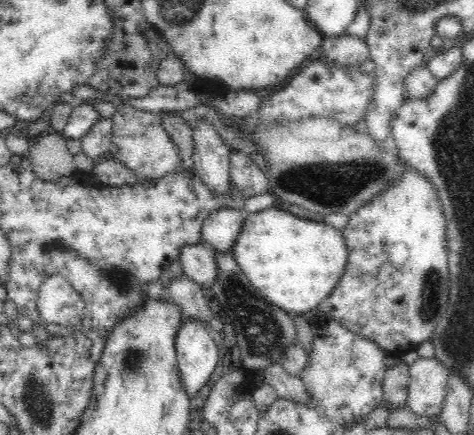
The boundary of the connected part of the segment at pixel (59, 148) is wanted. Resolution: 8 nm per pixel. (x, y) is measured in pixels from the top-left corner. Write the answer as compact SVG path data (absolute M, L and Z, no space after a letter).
M61 133L40 134L30 139L29 163L34 174L46 181L57 182L77 173L72 155L66 147L67 138Z

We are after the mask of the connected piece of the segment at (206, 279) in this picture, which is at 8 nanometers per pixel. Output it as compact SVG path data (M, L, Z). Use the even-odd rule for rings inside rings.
M204 244L185 245L176 260L180 261L183 274L188 279L209 291L218 277L218 264L214 256L214 252Z

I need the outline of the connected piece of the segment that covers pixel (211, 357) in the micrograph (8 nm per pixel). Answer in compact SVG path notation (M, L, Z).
M182 320L174 346L181 384L187 395L194 398L210 382L218 364L217 340L205 324Z

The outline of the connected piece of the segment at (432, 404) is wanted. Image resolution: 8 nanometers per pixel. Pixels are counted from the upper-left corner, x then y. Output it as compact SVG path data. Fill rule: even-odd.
M420 357L409 366L408 408L423 417L441 414L449 372L435 359Z

